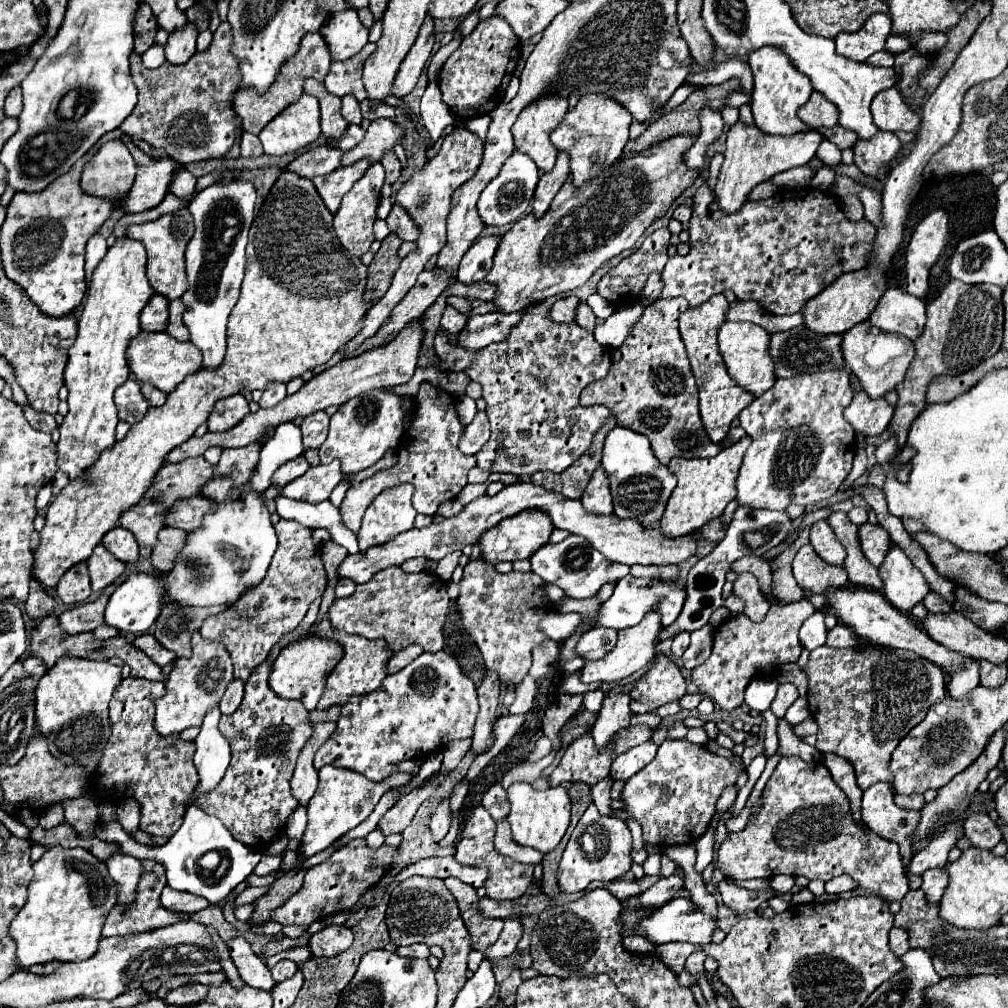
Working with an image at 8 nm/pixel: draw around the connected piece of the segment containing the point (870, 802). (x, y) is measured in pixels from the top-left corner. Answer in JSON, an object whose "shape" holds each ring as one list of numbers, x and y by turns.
{"shape":[[875,783,863,793,861,807,863,823,879,837,899,845,905,869,909,867,909,859,913,857,909,831,917,827,917,815,921,815,921,811,903,811,901,807,895,805,889,783]]}

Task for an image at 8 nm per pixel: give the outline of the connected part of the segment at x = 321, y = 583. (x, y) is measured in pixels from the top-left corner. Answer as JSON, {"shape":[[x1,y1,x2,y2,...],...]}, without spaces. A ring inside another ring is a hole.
{"shape":[[280,519,275,531,279,537,279,547,267,577,257,587,247,591,233,607,209,617,201,625,201,635,205,639,219,641,227,647,235,665,235,677,243,681,247,681,251,671,269,657,271,647,283,633,297,629,297,625,305,619,311,601,321,597,327,587,327,571,321,561,321,547,313,543,311,529,297,521]]}

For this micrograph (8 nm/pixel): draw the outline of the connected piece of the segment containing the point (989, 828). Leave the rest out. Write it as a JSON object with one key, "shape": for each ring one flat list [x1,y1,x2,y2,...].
{"shape":[[973,815,965,821,965,837,977,849,991,849,1001,841,999,827,989,819,989,815]]}

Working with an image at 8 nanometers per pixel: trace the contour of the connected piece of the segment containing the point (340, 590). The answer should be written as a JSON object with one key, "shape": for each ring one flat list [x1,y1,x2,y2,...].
{"shape":[[339,579,337,589,335,589,335,597,349,597,355,591,355,583,351,579]]}

